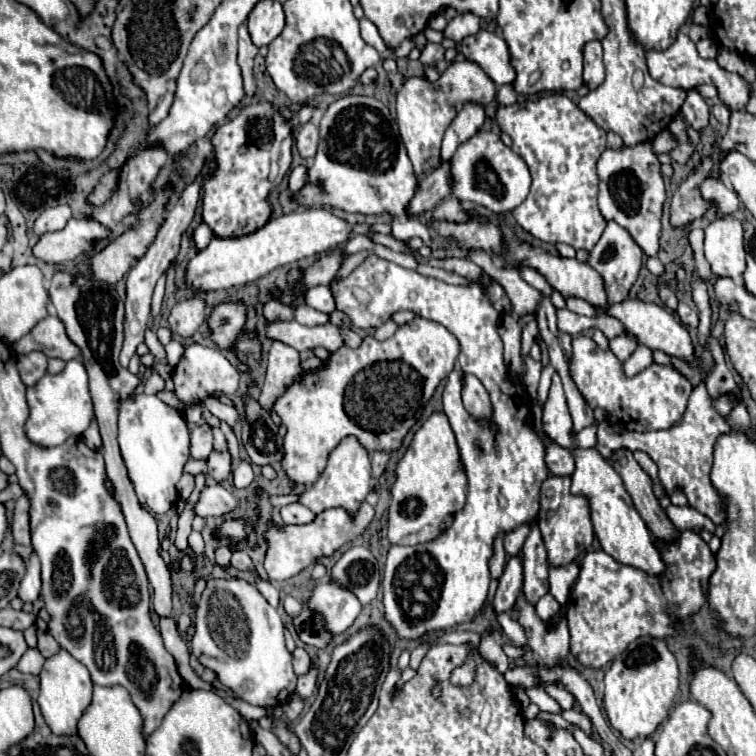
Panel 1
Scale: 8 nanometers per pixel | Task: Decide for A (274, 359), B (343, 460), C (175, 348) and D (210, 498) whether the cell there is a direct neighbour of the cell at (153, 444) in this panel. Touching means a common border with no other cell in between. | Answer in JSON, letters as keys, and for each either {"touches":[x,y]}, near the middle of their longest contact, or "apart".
{"A":"apart","B":"apart","C":"apart","D":"apart"}

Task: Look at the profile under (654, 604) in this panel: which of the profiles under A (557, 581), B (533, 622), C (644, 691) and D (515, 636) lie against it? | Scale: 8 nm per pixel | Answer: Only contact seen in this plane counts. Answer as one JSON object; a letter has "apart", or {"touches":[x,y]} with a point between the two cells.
{"A":{"touches":[573,583]},"B":{"touches":[569,630]},"C":{"touches":[633,641]},"D":"apart"}

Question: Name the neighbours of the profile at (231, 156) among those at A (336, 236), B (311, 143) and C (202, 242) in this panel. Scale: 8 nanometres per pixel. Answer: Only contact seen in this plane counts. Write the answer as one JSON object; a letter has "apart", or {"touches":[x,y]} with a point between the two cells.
{"A":{"touches":[244,234]},"B":{"touches":[304,123]},"C":{"touches":[208,226]}}

